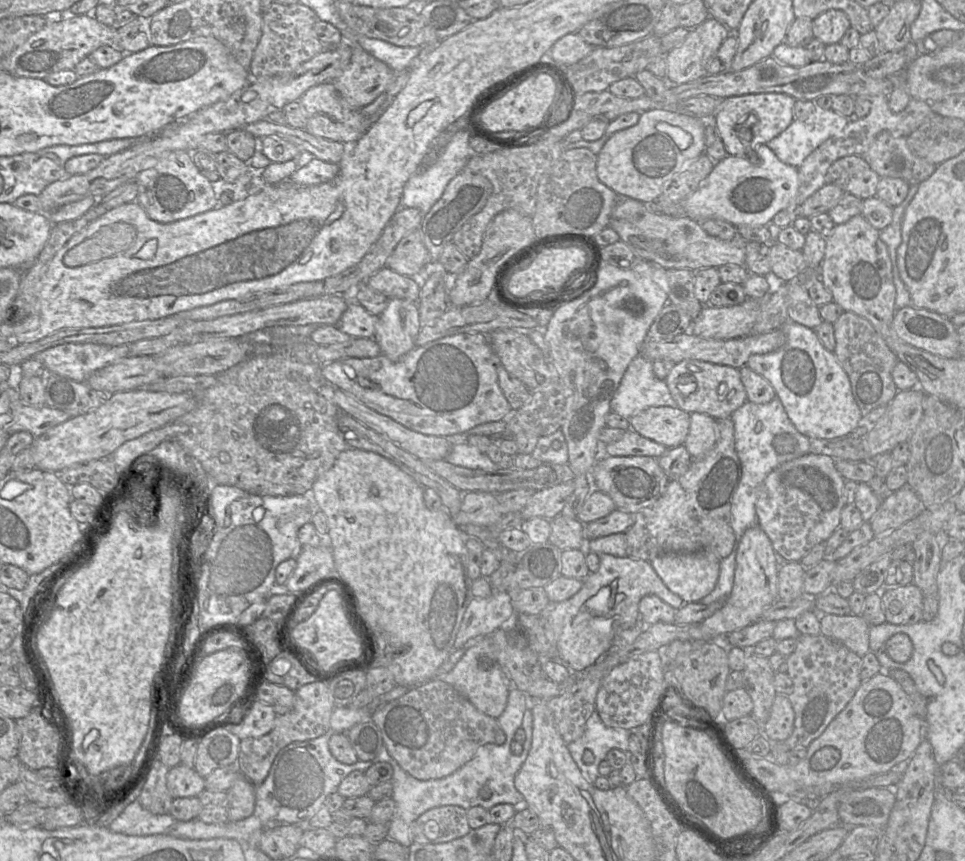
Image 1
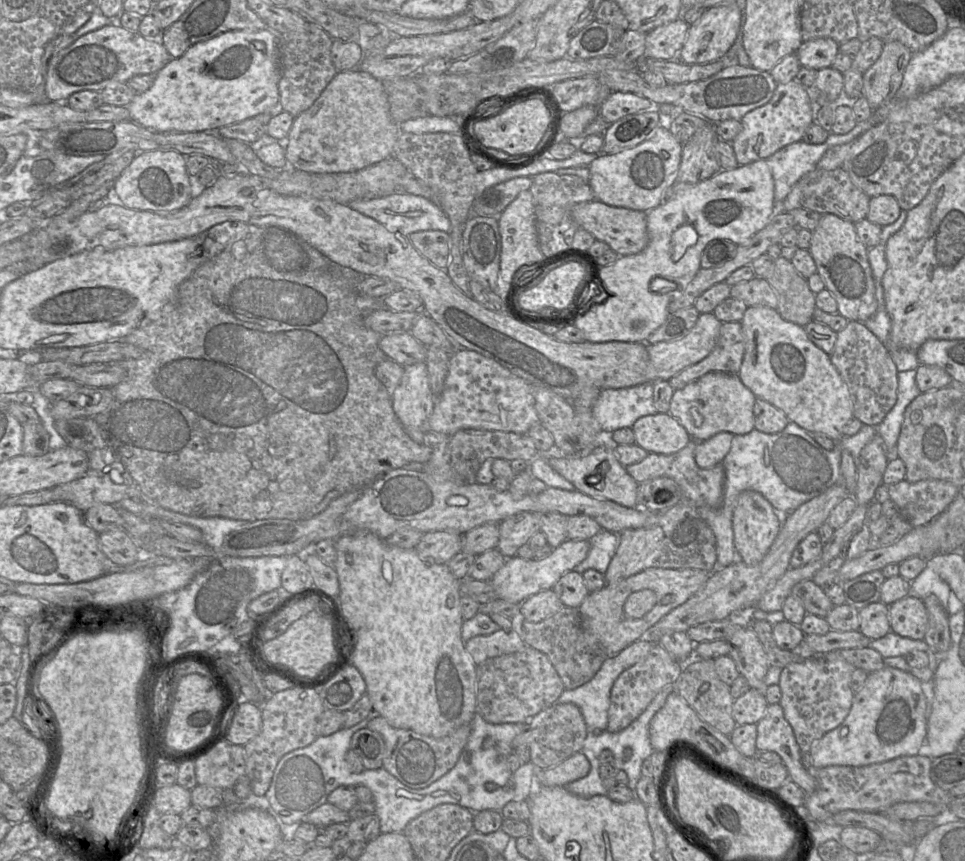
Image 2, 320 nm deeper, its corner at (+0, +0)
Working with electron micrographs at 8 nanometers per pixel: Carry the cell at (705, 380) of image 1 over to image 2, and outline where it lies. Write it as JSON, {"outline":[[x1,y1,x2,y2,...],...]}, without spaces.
{"outline":[[710,372,682,389,675,390,669,413,695,441,707,440,720,432,744,435,755,429,754,404,756,399,737,374]]}

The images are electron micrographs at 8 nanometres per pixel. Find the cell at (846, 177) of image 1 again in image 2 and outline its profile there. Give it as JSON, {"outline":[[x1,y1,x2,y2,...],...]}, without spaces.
{"outline":[[842,167,819,172,804,188,801,206,820,214,834,214,844,220,856,223,867,218,870,197,858,188]]}

